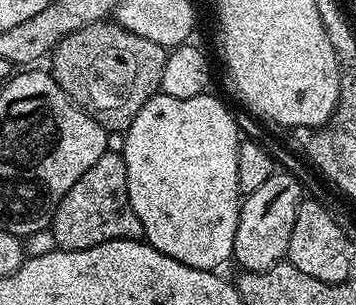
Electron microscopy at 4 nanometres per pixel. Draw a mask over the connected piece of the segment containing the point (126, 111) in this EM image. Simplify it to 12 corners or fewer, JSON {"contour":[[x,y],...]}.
{"contour":[[104,19],[49,54],[111,135],[160,92],[168,50]]}

